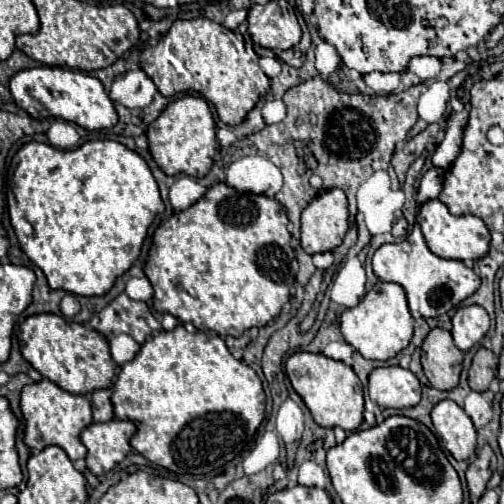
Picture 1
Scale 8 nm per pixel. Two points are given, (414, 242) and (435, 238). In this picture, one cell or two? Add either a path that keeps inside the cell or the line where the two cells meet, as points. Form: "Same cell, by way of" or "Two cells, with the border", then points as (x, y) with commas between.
Two cells, with the border (416, 221), (421, 226), (428, 248), (436, 256), (445, 259), (461, 260), (472, 265)

